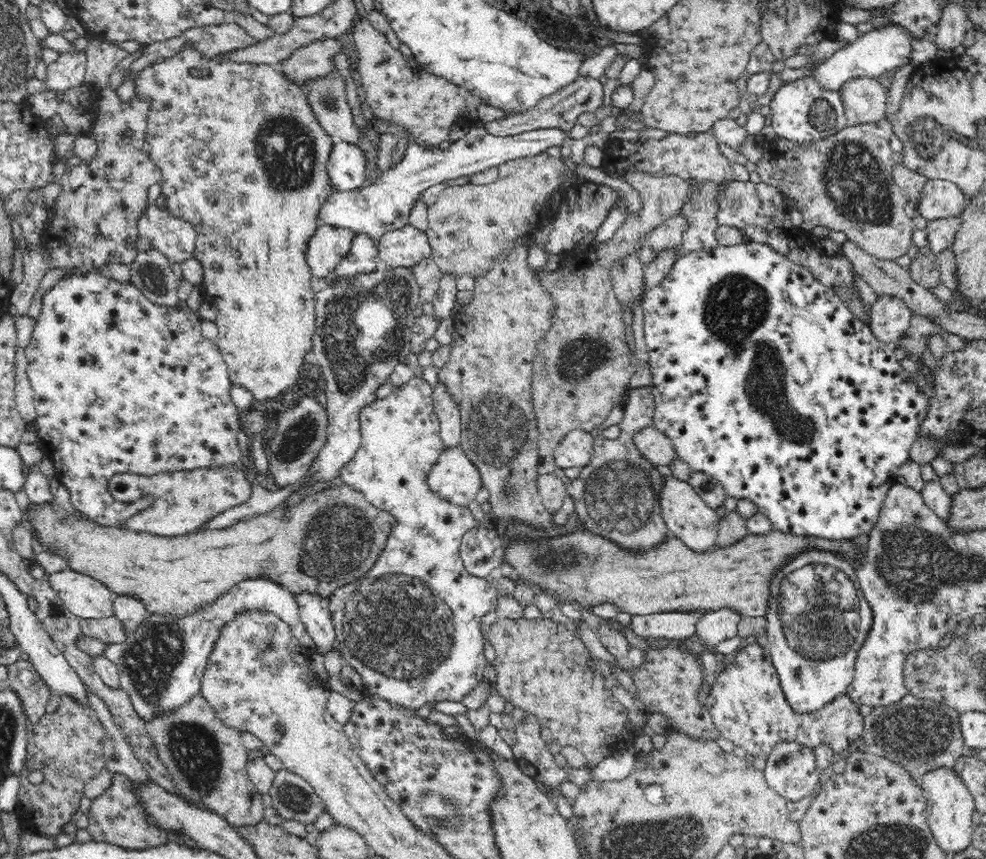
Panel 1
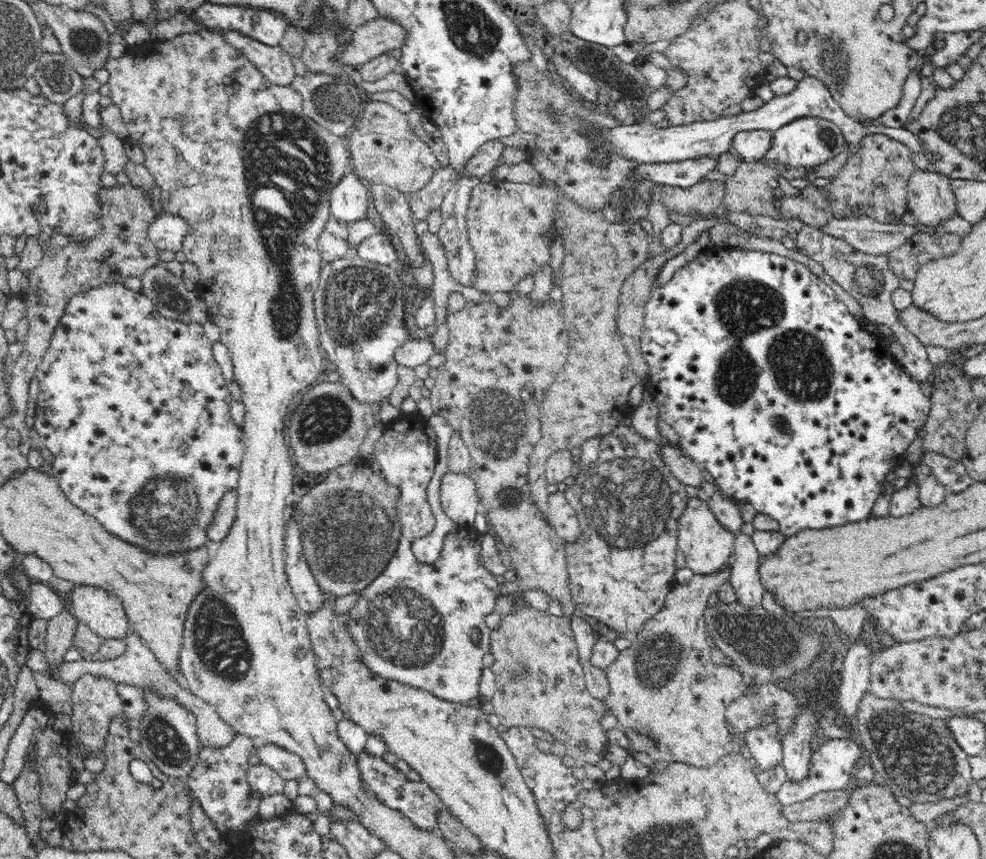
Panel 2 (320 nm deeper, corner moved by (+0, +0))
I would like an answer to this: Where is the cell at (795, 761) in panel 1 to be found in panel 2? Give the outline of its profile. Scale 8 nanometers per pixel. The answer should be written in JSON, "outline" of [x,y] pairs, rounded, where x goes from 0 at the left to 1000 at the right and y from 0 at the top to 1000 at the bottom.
{"outline":[[[868,859],[842,860],[831,872],[825,874],[819,903],[811,909],[811,913],[804,913],[803,909],[796,909],[790,922],[785,925],[791,936],[800,938],[806,934],[819,931],[828,924],[842,920],[857,920],[865,915],[866,903],[864,896],[874,882],[874,867]]]}

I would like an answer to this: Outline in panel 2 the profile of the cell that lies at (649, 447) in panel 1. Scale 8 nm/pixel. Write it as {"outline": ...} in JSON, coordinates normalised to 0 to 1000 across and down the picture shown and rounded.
{"outline":[[[671,520],[671,531],[678,549],[696,566],[708,568],[715,560],[711,544],[689,522]]]}

